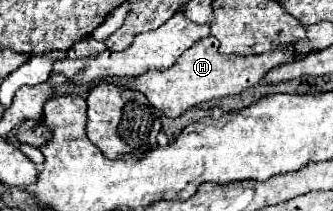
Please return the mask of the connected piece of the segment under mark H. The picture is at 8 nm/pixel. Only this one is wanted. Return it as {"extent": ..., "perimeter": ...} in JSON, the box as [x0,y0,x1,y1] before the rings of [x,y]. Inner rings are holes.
{"extent":[128,35,304,117],"perimeter":[[[210,35],[210,37],[196,41],[196,45],[192,45],[188,51],[184,51],[180,55],[180,59],[176,61],[176,65],[172,65],[170,69],[148,71],[148,73],[136,77],[132,83],[128,83],[128,87],[144,93],[148,97],[148,101],[154,107],[162,109],[168,117],[178,117],[184,111],[188,111],[190,107],[200,105],[202,101],[212,101],[212,99],[242,93],[244,89],[258,85],[258,81],[262,79],[262,75],[268,69],[278,67],[282,63],[296,61],[298,57],[302,59],[304,55],[298,55],[294,51],[294,47],[276,49],[276,51],[268,51],[262,55],[222,55],[218,51],[218,39]]]}

